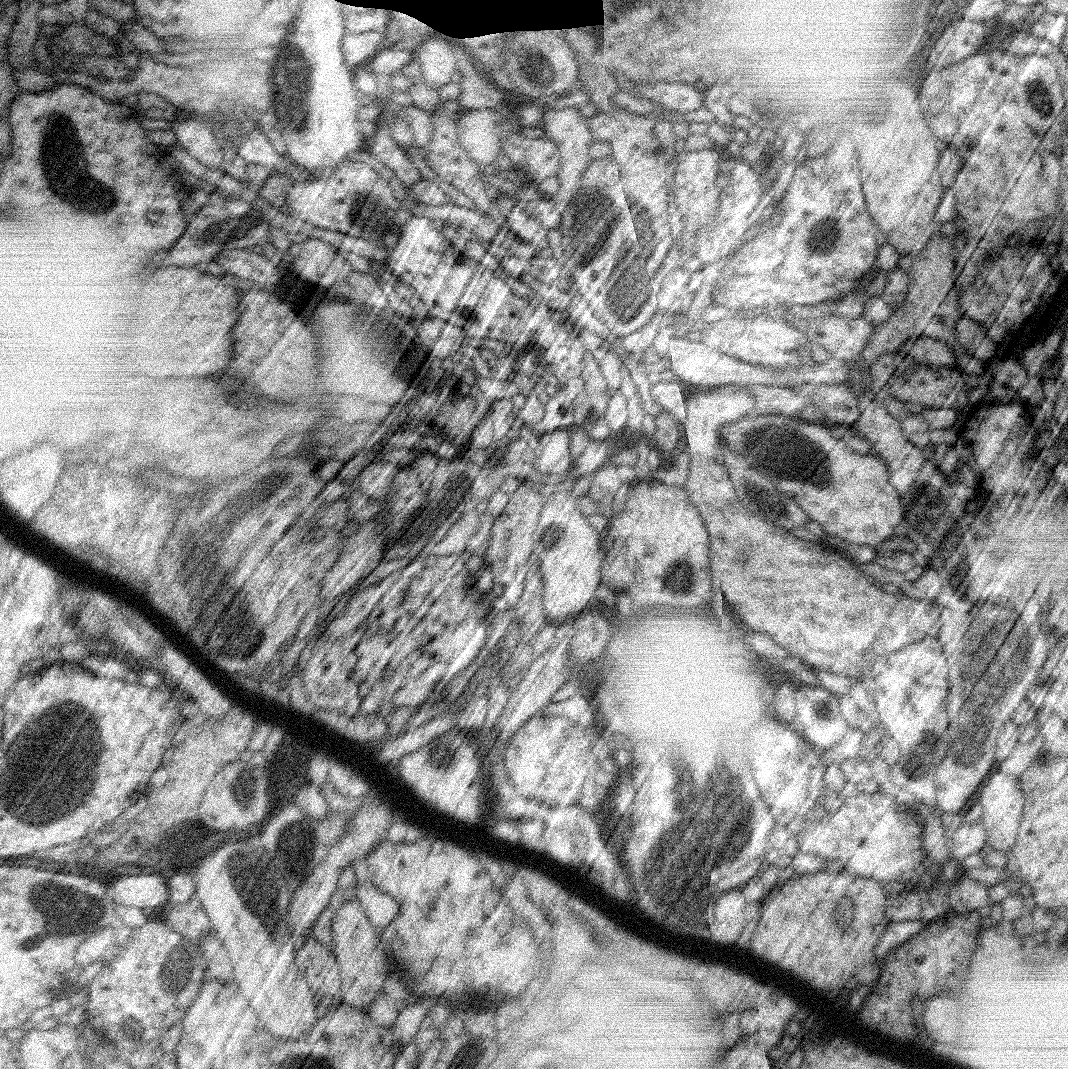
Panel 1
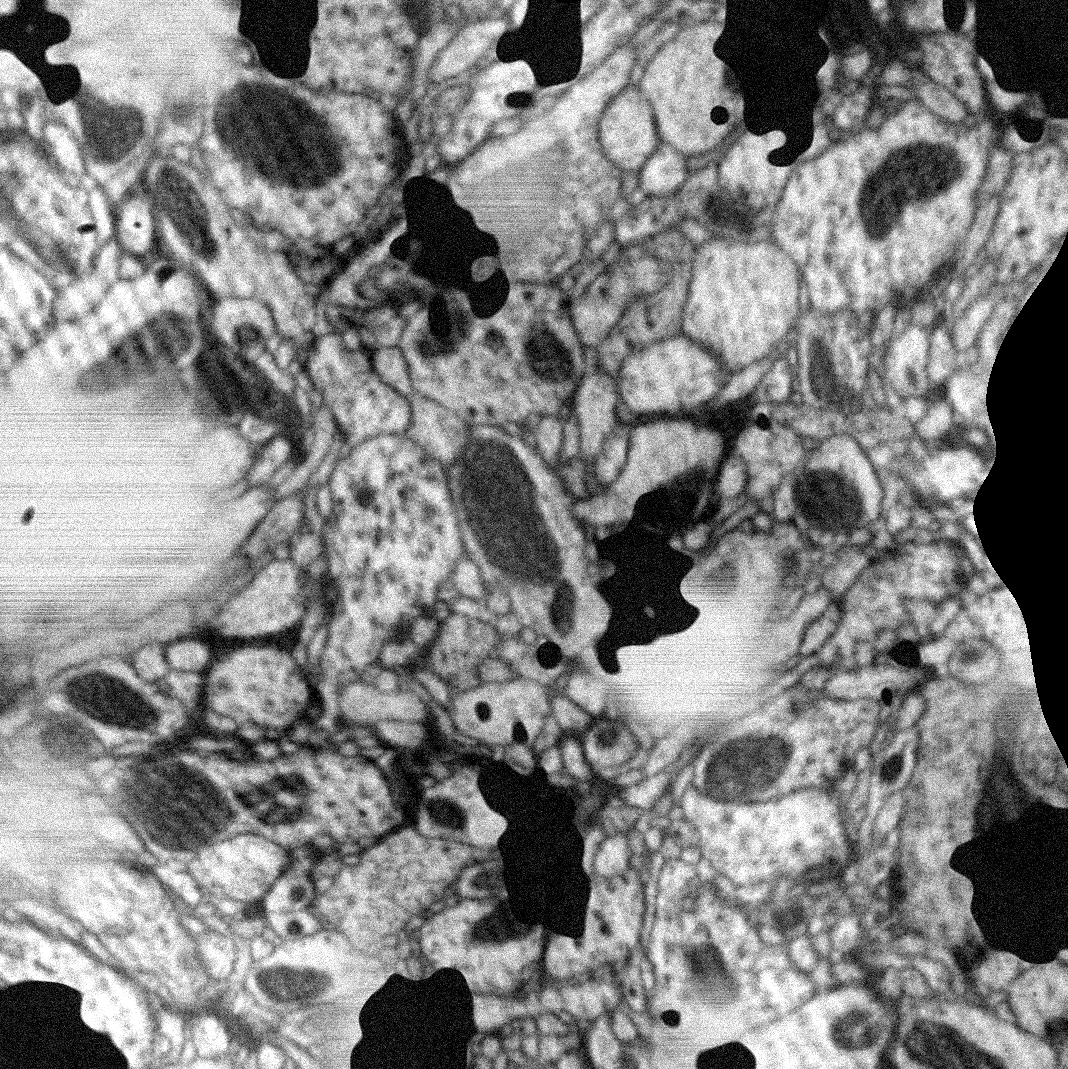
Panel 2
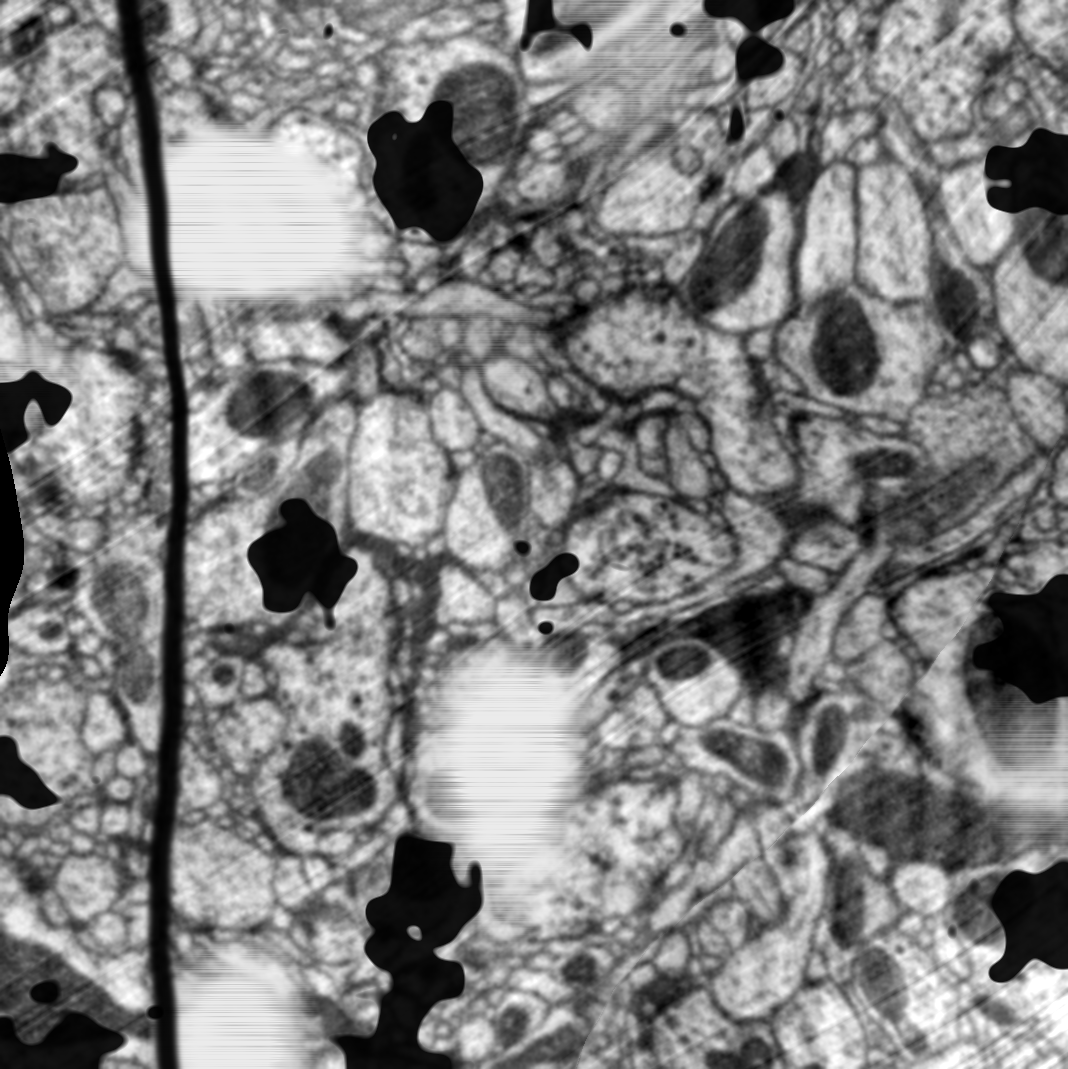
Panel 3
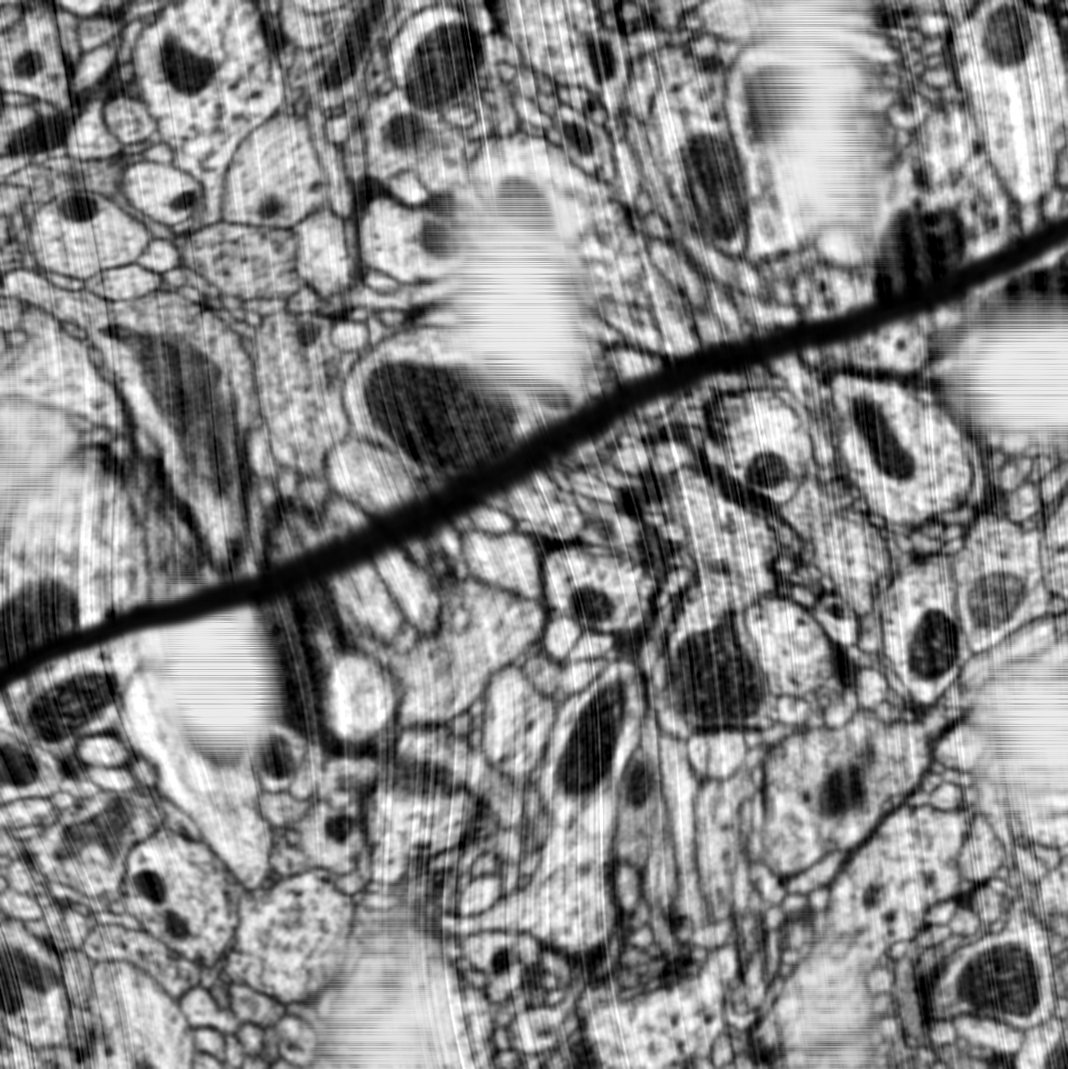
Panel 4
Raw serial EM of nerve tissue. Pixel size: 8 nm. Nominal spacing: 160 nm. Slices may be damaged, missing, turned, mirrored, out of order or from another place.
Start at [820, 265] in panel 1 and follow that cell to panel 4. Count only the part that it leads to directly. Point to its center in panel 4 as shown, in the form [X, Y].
[941, 240]

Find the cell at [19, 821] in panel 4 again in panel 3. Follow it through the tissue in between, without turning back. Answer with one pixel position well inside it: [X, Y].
[949, 951]

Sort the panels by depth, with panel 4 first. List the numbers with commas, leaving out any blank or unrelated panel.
4, 2, 1, 3

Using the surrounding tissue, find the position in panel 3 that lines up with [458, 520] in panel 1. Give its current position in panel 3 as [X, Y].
[605, 460]

